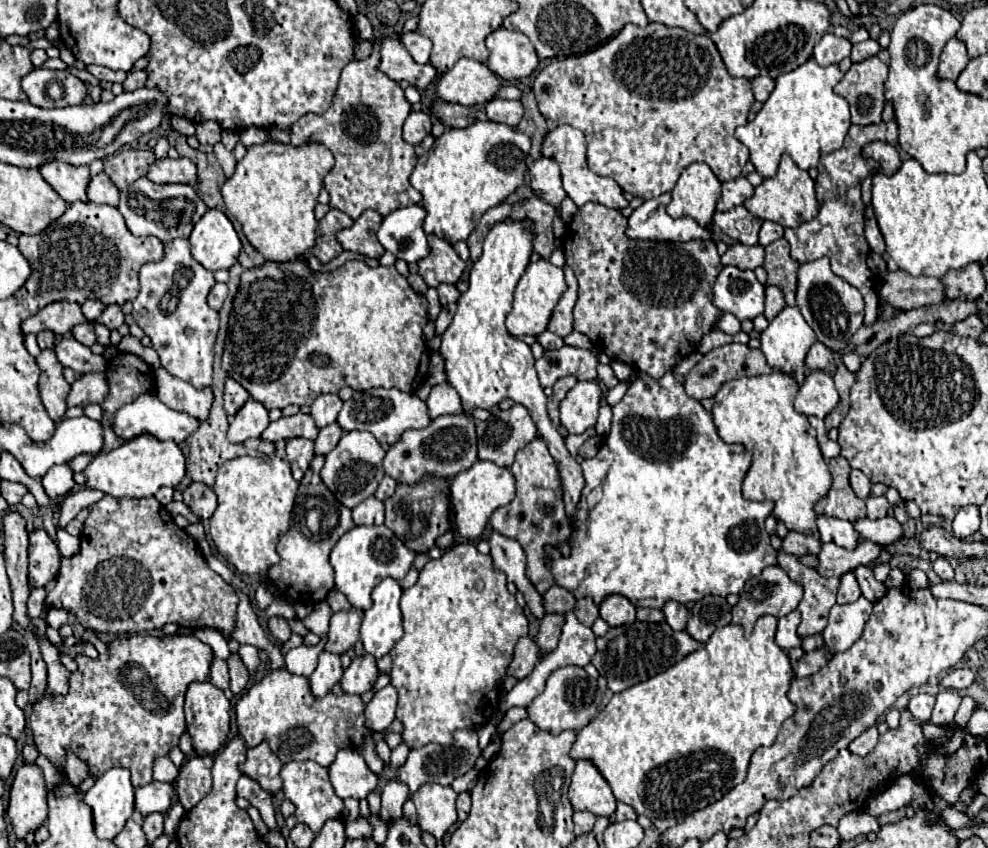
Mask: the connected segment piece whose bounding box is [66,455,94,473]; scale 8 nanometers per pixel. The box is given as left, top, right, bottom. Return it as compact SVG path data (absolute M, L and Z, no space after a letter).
M76 455L72 461L68 461L66 465L74 471L74 473L80 473L80 471L84 471L84 467L92 461L94 457L92 455Z

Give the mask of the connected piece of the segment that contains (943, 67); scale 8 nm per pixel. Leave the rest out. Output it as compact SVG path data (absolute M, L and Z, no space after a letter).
M950 39L940 55L940 65L938 65L938 77L940 79L950 79L956 81L958 75L964 71L964 67L968 65L968 53L964 43L960 43L960 39Z

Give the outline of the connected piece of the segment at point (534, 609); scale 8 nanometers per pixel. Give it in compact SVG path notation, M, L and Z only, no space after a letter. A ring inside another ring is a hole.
M494 531L490 537L490 557L492 557L494 569L506 573L508 581L512 581L518 587L518 591L524 593L530 613L538 621L542 621L544 619L542 597L536 591L536 587L530 583L530 579L526 577L526 555L520 543L516 539L504 537L498 531Z

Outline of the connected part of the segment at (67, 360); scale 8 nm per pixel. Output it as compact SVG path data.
M62 337L54 347L58 361L64 367L70 367L80 374L102 373L106 359L102 355L94 355L86 345L78 343L74 337Z

